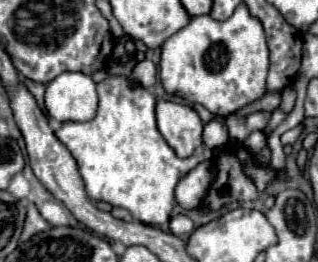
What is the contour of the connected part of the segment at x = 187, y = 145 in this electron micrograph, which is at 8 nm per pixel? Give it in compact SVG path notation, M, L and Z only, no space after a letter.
M160 99L156 103L156 121L158 131L178 157L192 155L192 151L202 143L200 135L204 123L188 105Z

